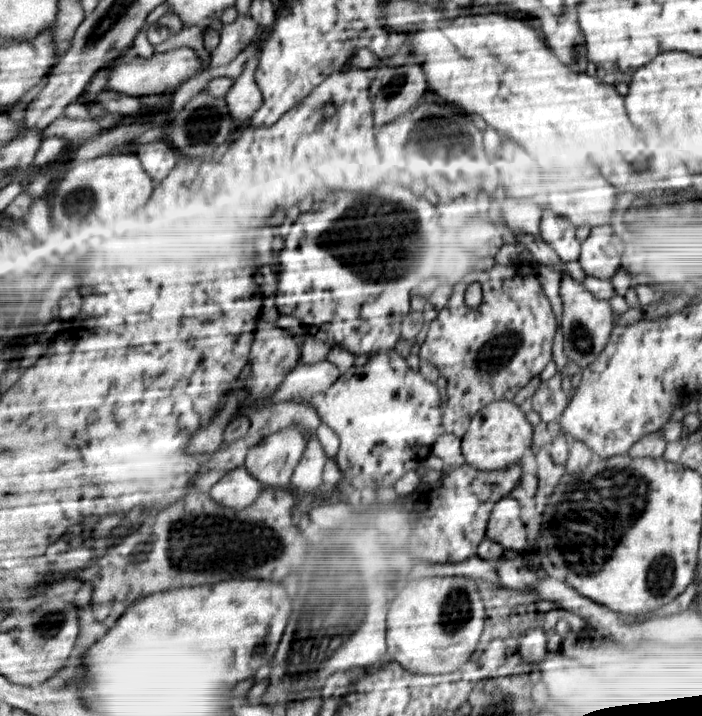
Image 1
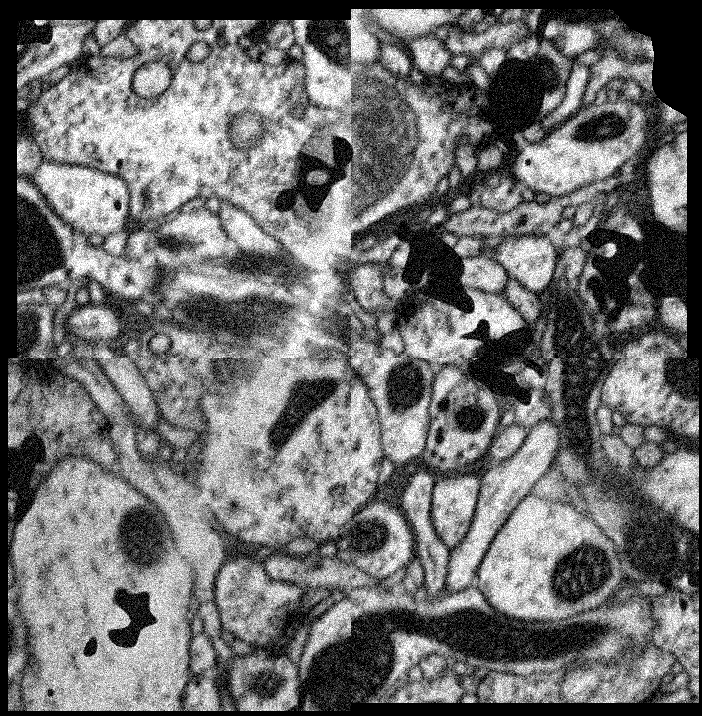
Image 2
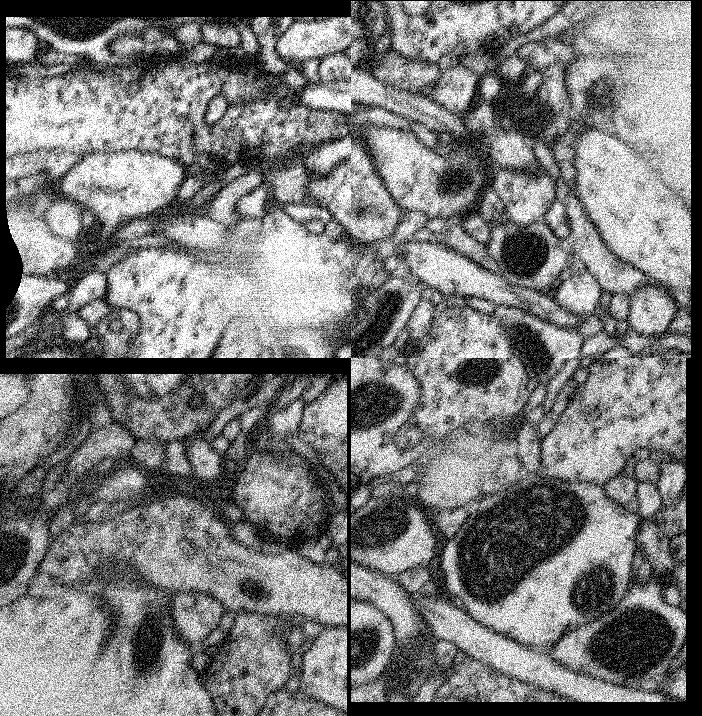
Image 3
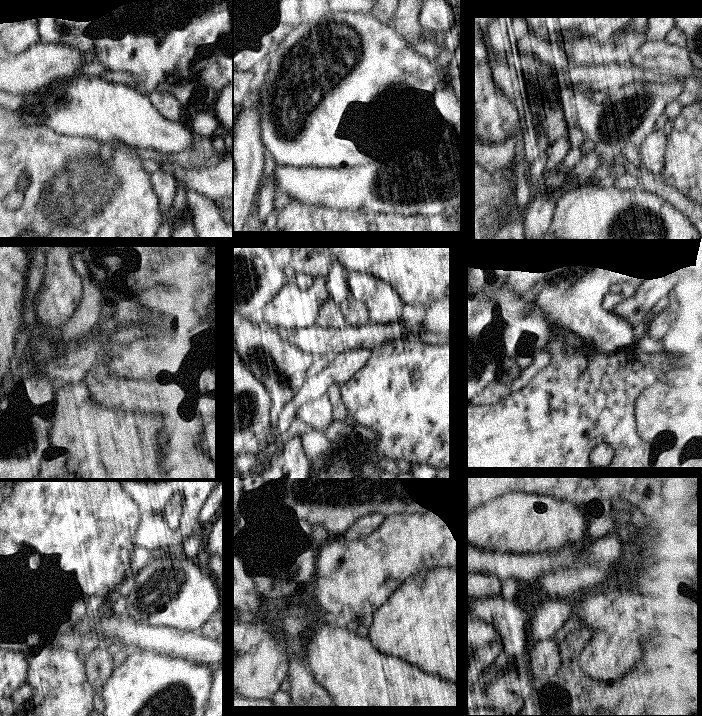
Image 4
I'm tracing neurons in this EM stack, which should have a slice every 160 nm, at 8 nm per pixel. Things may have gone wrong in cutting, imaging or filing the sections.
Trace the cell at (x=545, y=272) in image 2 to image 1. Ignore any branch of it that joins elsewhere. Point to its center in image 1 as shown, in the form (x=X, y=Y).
(x=602, y=254)

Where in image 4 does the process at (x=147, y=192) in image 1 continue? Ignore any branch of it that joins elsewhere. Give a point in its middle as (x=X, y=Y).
(x=517, y=523)

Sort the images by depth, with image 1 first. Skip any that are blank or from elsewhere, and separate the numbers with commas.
1, 3, 4, 2

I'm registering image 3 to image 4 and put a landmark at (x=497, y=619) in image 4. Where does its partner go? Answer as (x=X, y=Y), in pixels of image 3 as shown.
(x=64, y=273)

